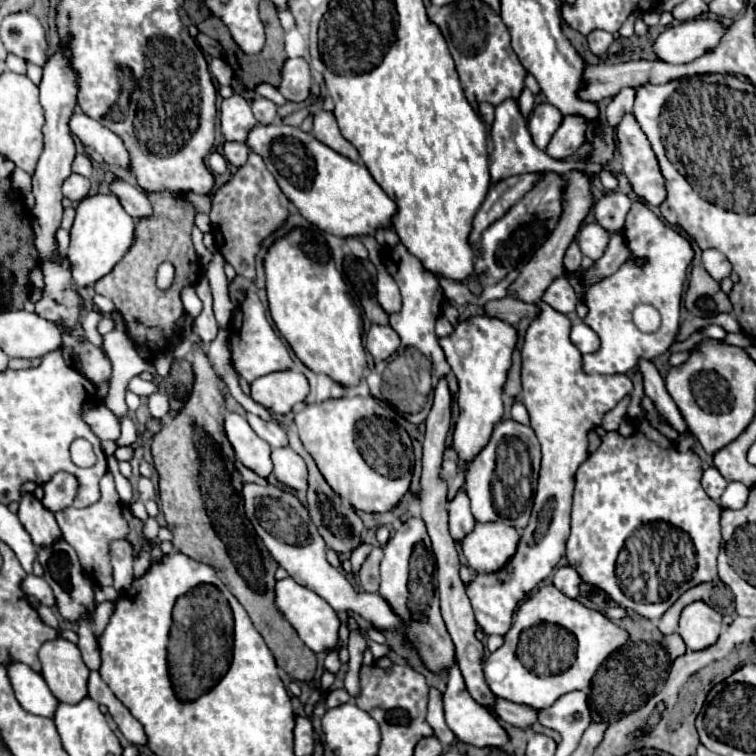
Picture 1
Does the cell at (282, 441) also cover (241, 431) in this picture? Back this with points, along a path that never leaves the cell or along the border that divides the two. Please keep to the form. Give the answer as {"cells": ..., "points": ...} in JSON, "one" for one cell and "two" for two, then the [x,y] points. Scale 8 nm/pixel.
{"cells":"two","points":[[248,421],[250,427],[264,441],[267,441],[271,448]]}

